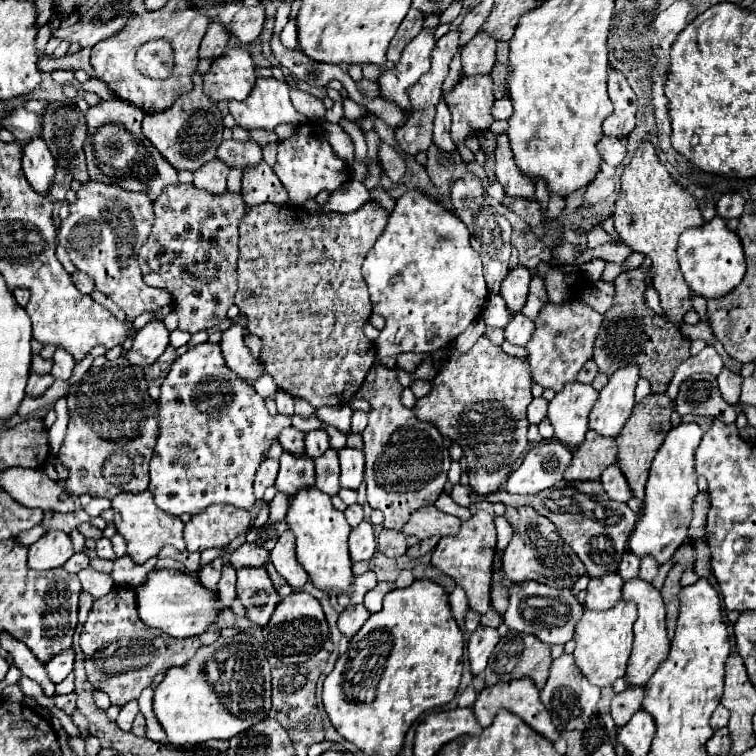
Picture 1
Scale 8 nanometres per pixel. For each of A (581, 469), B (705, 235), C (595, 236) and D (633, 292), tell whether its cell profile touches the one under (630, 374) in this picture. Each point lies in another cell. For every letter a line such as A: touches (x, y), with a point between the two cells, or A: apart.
A: touches (600, 434)
B: apart
C: apart
D: touches (627, 365)

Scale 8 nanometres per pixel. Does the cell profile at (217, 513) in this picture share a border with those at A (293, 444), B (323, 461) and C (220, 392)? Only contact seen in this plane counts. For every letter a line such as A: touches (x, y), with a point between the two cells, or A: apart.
A: apart
B: apart
C: touches (223, 504)

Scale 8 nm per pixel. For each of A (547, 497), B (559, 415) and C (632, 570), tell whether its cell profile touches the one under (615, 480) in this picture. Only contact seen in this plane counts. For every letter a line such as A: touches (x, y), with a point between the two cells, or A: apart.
A: touches (606, 493)
B: apart
C: apart

